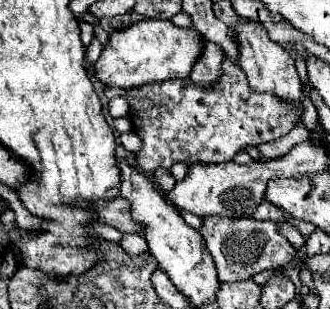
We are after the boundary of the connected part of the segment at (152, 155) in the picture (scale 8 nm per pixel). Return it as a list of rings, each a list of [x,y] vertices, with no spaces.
[[[223,55],[223,73],[213,85],[197,85],[187,79],[167,79],[161,83],[147,83],[125,91],[129,101],[129,119],[133,133],[143,141],[143,147],[135,153],[137,167],[143,173],[155,169],[171,169],[173,163],[227,163],[235,153],[247,145],[261,145],[275,141],[289,133],[301,119],[301,111],[293,111],[283,99],[275,99],[271,93],[253,93],[247,77],[237,63],[231,63]]]

